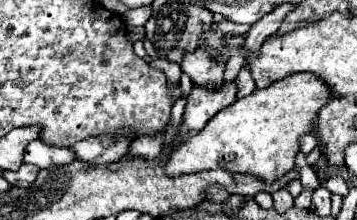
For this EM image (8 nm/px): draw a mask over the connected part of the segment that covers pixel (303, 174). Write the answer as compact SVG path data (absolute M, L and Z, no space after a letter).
M298 152L296 166L300 168L300 182L302 182L302 188L312 188L312 190L316 190L316 188L320 186L320 182L318 182L318 176L316 176L316 172L314 172L314 170L308 166L308 162L306 162L306 156L304 156L302 152Z

